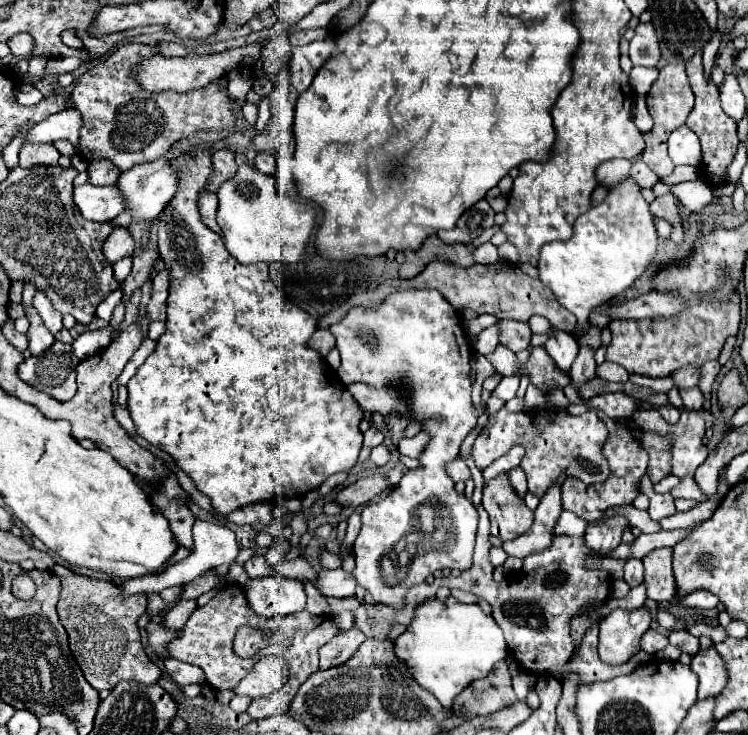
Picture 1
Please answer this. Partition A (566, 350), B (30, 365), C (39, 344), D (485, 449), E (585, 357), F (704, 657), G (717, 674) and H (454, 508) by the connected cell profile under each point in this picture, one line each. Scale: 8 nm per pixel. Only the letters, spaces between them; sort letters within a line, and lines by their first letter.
A
B
C
D
E
F G
H

